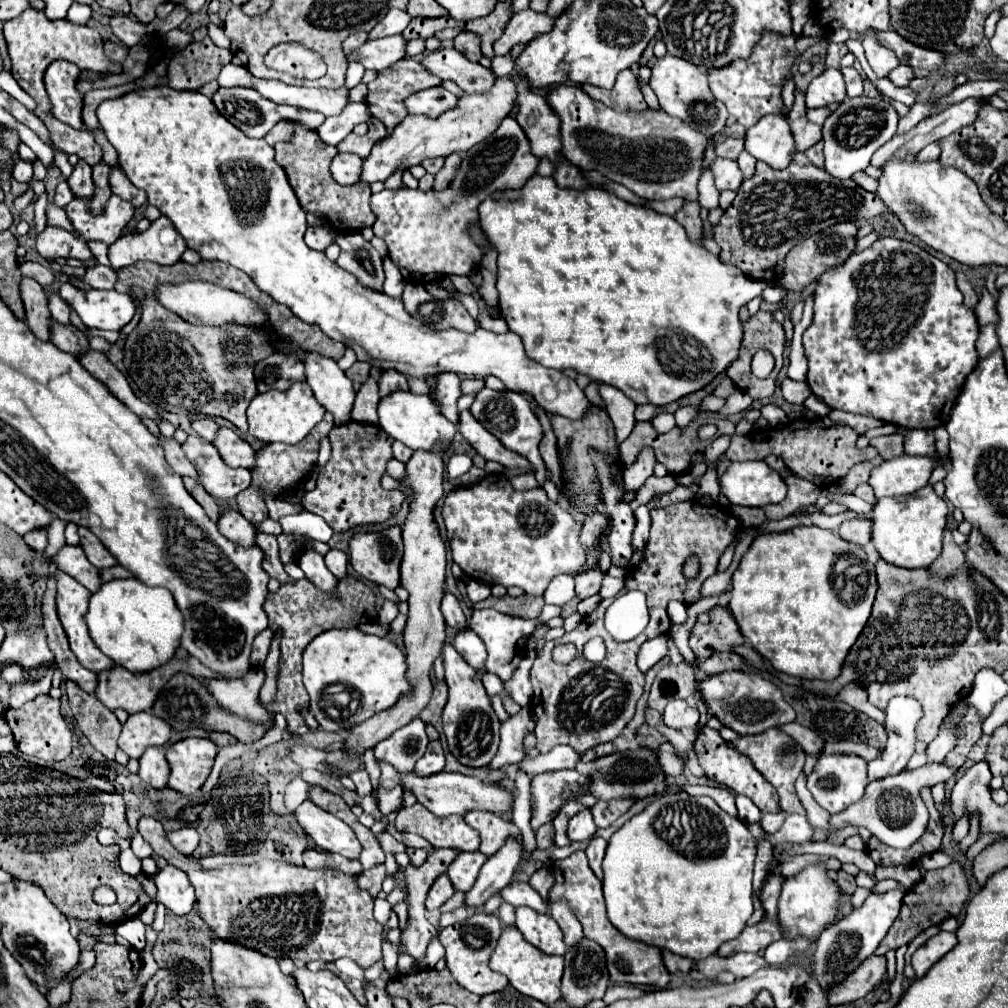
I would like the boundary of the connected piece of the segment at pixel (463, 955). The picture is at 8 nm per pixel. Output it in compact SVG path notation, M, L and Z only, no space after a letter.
M476 912L474 916L466 918L460 924L452 924L440 932L440 942L446 948L446 964L452 976L472 994L476 996L486 996L492 992L500 992L508 986L508 978L502 974L496 974L488 968L490 956L496 948L496 942L502 934L502 924L494 914L486 912Z

